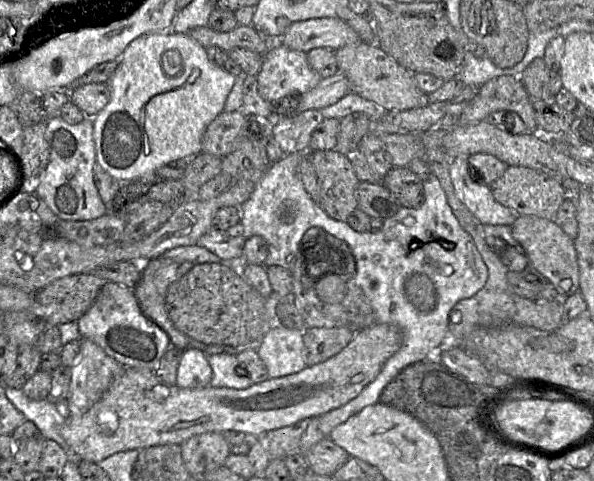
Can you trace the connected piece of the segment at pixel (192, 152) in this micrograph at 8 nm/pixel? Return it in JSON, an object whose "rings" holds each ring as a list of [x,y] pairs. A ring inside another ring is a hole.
{"rings":[[[148,33],[136,38],[118,59],[118,68],[107,82],[110,89],[110,101],[92,118],[97,164],[119,182],[127,182],[142,176],[155,176],[156,170],[167,163],[179,159],[191,159],[196,156],[202,150],[202,137],[206,128],[224,111],[226,99],[234,86],[235,80],[235,76],[226,72],[223,68],[213,65],[208,59],[206,49],[188,33]]]}

